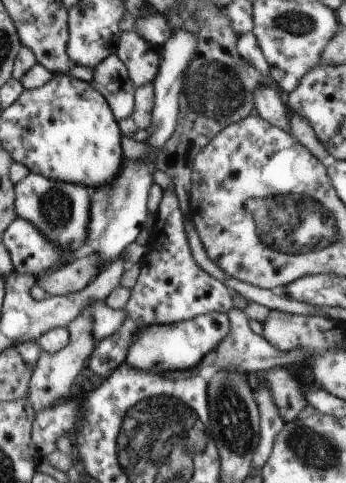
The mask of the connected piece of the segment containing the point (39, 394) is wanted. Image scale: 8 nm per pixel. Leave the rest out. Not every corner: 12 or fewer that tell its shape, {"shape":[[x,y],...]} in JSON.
{"shape":[[85,308],[67,329],[69,345],[41,350],[30,377],[35,412],[72,395],[93,353],[93,317]]}

